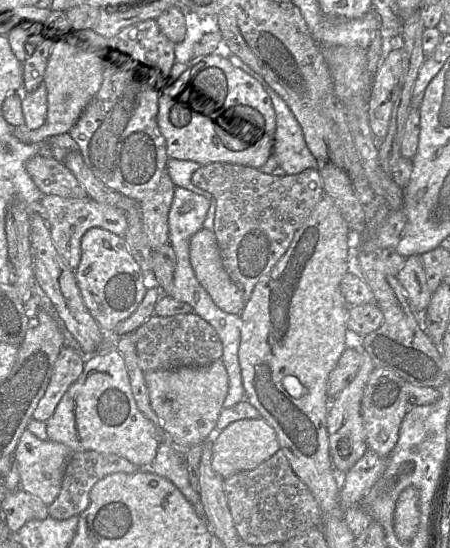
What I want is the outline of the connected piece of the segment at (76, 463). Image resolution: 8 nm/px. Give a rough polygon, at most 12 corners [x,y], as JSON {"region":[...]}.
{"region":[[73,453],[48,506],[59,521],[79,516],[99,480],[139,472],[121,456]]}

